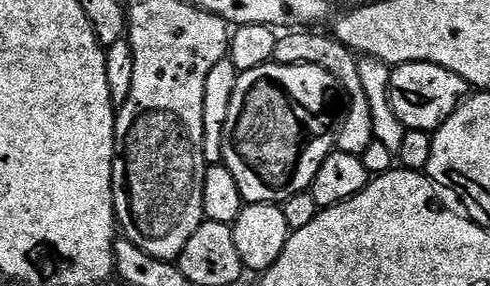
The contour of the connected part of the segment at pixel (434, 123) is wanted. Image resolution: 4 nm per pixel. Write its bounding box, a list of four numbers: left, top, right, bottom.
[390,64,467,133]

